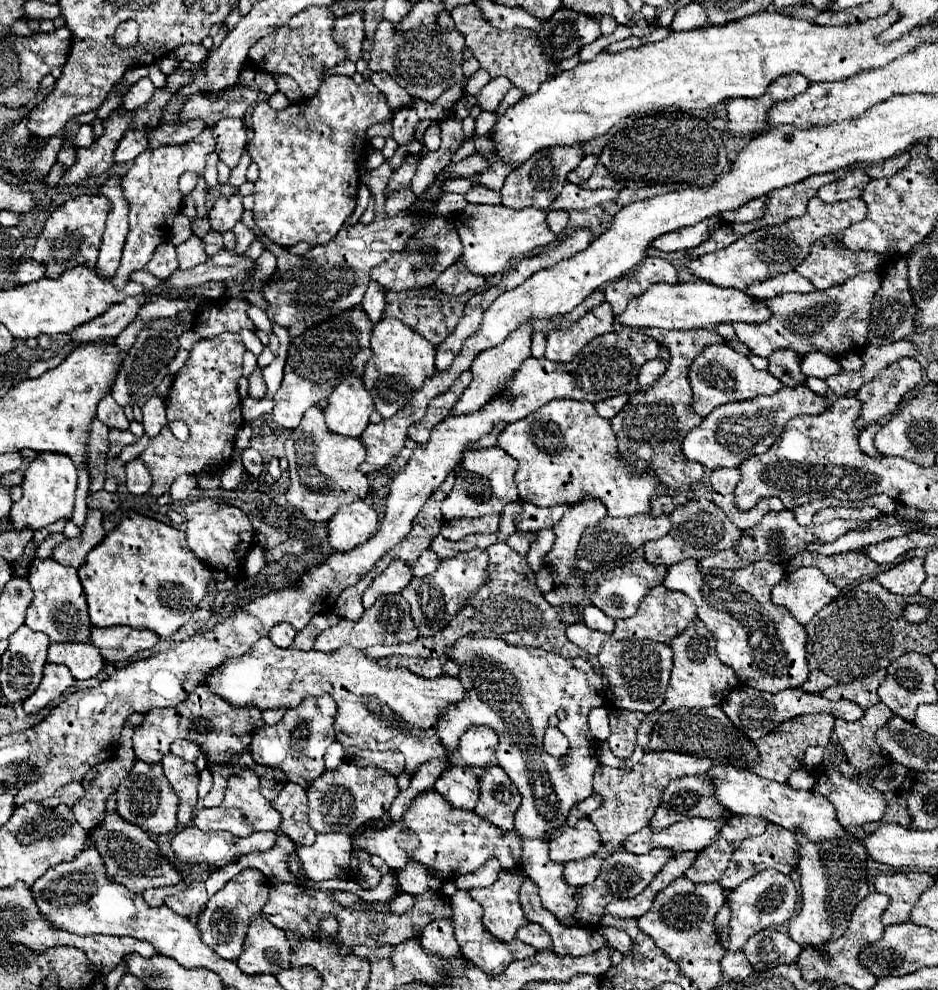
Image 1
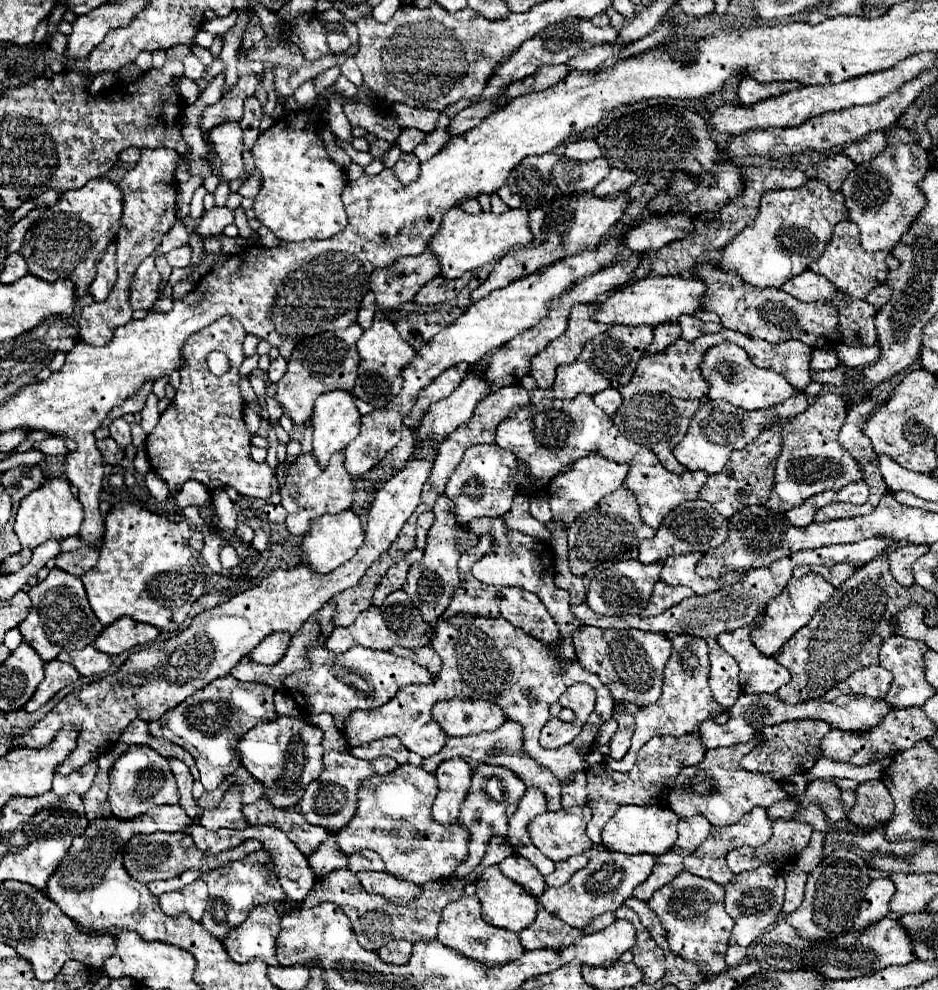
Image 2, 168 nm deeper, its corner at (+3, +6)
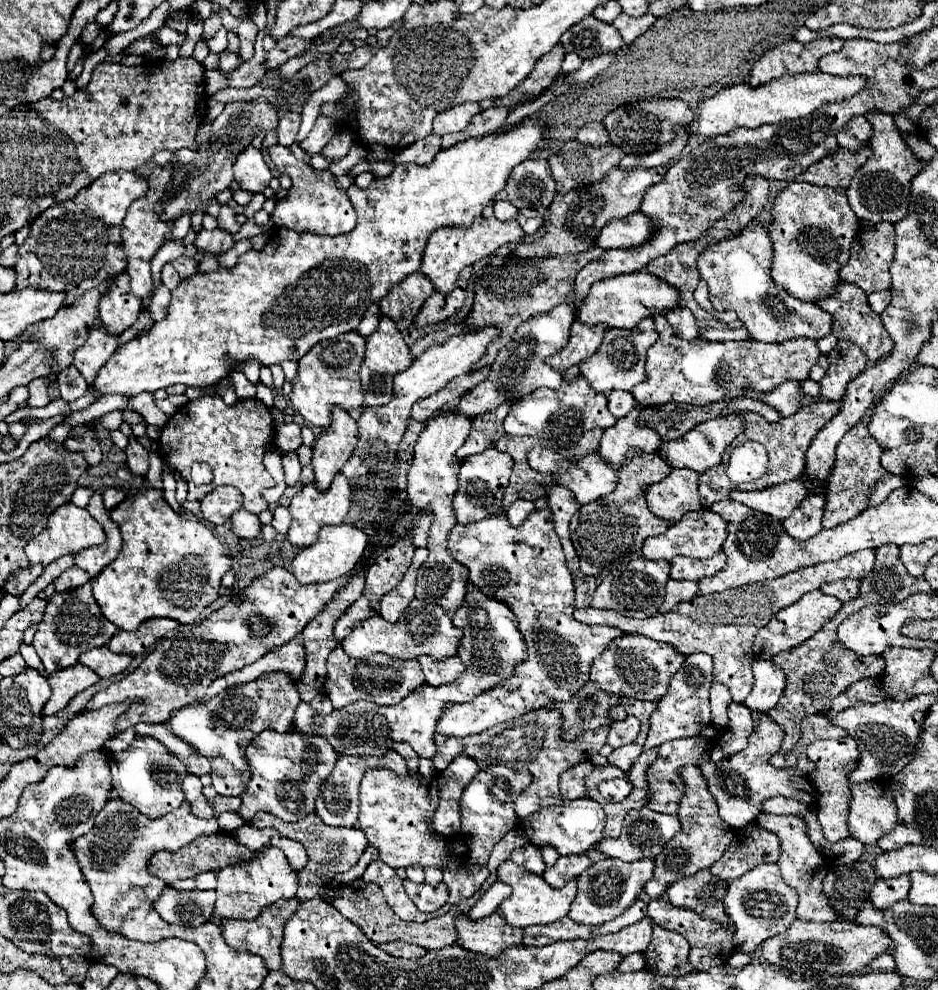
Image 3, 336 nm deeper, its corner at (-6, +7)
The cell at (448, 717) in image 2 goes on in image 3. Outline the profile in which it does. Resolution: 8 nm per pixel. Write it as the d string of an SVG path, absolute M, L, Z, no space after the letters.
M537 509L525 519L523 525L511 527L505 517L505 511L501 511L501 513L491 515L489 519L453 527L449 535L449 543L447 543L451 555L459 563L467 565L471 583L475 583L489 597L497 595L497 599L505 601L511 607L511 611L517 615L519 629L527 641L527 659L521 665L517 665L517 671L509 679L511 687L499 685L485 691L471 703L451 703L449 707L445 707L445 711L441 713L441 719L437 721L439 735L445 735L445 737L477 735L485 729L491 729L497 723L511 721L515 717L525 715L527 711L547 707L551 701L569 701L581 689L581 685L589 679L591 661L603 653L603 649L613 637L623 635L615 627L585 625L573 619L573 595L575 595L573 577L565 565L565 555L563 555L559 537L549 519L551 519L549 509Z

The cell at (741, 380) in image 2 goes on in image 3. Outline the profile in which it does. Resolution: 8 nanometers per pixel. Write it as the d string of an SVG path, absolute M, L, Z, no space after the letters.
M793 379L781 383L781 387L775 387L773 391L769 391L769 395L757 395L755 391L747 391L743 395L751 399L759 399L771 407L777 407L777 411L781 411L781 417L793 415L801 407L801 401L805 397L801 389L801 381L793 381Z

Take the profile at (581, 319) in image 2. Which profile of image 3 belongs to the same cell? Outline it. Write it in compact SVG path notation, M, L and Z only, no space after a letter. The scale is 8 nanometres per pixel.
M575 321L571 325L571 337L567 347L561 349L557 355L551 355L547 363L557 371L567 371L569 367L579 365L599 349L605 333L607 333L607 325L589 327L581 321Z

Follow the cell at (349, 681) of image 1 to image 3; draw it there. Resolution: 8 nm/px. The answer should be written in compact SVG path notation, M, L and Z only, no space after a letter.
M335 647L329 655L327 663L327 679L323 681L323 693L331 699L333 709L345 707L353 701L365 699L373 701L377 705L393 705L399 703L403 693L401 691L413 691L423 683L423 671L417 659L393 659L385 653L375 653L365 659L353 659L343 653L341 647Z

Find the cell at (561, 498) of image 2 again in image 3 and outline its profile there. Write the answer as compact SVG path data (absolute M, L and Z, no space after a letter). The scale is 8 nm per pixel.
M633 409L629 415L621 417L615 427L607 429L601 437L599 455L609 467L613 467L613 471L619 471L619 467L623 467L625 461L633 459L633 455L641 451L659 451L659 435L649 427L639 427L637 417L639 411Z

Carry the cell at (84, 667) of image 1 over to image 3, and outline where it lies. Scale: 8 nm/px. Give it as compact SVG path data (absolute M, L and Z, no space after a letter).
M97 647L91 651L85 651L79 659L79 663L91 667L99 677L113 677L117 673L123 673L131 665L133 657L111 653L107 647Z

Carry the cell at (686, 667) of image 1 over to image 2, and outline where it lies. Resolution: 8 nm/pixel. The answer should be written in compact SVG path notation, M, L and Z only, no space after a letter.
M674 636L672 648L674 648L672 656L664 668L662 696L654 704L642 706L636 712L636 730L632 736L632 746L630 746L628 754L622 760L612 760L612 758L606 760L606 764L612 770L628 772L636 762L638 750L654 736L692 734L704 720L710 720L714 714L724 710L724 708L720 708L720 704L716 704L716 700L712 698L712 692L708 688L708 648L706 648L704 640L696 640L696 636Z

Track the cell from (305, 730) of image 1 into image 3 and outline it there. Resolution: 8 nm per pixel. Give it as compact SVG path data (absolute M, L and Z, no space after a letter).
M265 729L249 743L245 757L251 767L251 781L241 795L243 805L237 811L245 821L251 821L259 811L273 813L283 821L299 821L313 813L319 787L331 775L337 761L337 753L327 739L321 739L321 735L301 735L293 729L285 733Z

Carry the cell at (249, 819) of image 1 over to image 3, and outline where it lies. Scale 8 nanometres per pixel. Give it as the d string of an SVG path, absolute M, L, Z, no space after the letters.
M221 813L221 815L217 817L217 821L219 821L219 829L221 829L221 831L227 831L227 833L235 831L237 827L247 825L245 819L241 819L241 815L235 815L235 813Z

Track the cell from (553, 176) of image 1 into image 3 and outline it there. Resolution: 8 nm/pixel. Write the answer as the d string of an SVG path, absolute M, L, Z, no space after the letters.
M527 159L527 161L519 163L513 169L513 175L507 179L505 189L497 195L497 201L499 199L505 199L505 201L513 203L517 209L521 209L521 207L547 209L549 203L553 201L553 197L555 197L555 179L551 177L547 159Z

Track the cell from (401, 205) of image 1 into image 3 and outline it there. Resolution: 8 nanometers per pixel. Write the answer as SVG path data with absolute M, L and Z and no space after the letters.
M427 135L419 141L415 141L409 147L395 149L393 161L395 163L415 163L415 165L429 165L435 155L441 151L441 137L439 135Z

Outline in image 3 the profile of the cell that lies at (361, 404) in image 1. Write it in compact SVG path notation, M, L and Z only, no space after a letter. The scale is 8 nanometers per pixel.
M339 407L333 409L333 423L325 427L313 445L313 469L315 469L315 483L321 491L325 491L335 473L341 471L345 461L353 455L353 449L359 441L357 435L357 421Z

